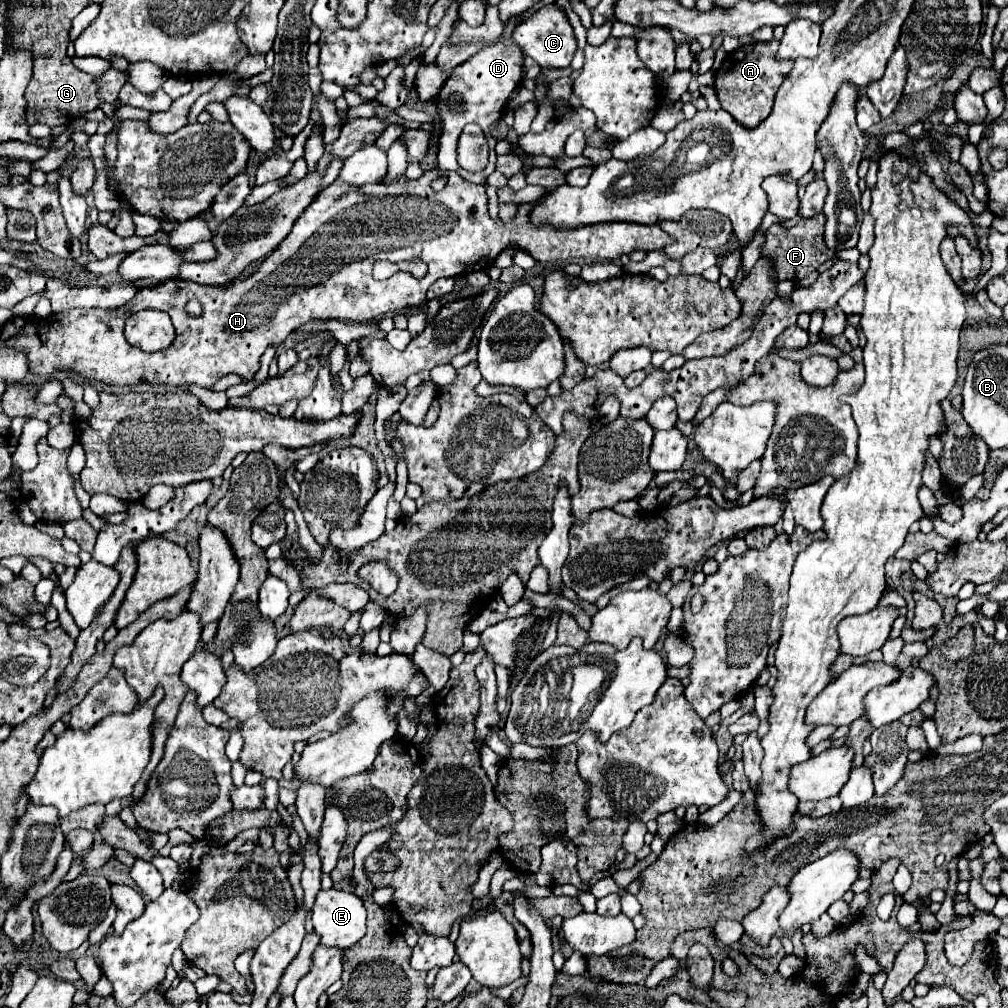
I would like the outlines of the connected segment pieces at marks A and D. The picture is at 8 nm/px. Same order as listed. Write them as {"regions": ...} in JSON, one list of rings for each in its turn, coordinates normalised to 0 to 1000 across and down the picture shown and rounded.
{"regions":[[[[772,40],[748,42],[744,46],[732,48],[730,52],[720,56],[716,65],[708,73],[708,89],[716,107],[726,113],[726,117],[738,127],[750,127],[756,119],[762,117],[774,81],[778,81],[778,77],[786,69],[786,60],[770,60],[770,50]]],[[[502,40],[502,42],[494,42],[490,46],[478,48],[474,54],[470,54],[468,58],[464,58],[462,62],[458,62],[456,65],[452,65],[448,69],[446,77],[440,81],[440,85],[437,87],[437,91],[431,99],[435,119],[438,121],[438,129],[437,129],[437,137],[435,137],[435,151],[433,151],[433,167],[438,173],[452,171],[462,179],[476,181],[478,173],[470,175],[470,173],[458,169],[452,161],[454,135],[456,135],[460,123],[464,123],[464,121],[472,121],[478,129],[484,131],[486,125],[498,117],[498,109],[500,109],[500,103],[502,103],[506,91],[510,87],[514,87],[518,81],[518,62],[520,62],[520,56]]]]}

